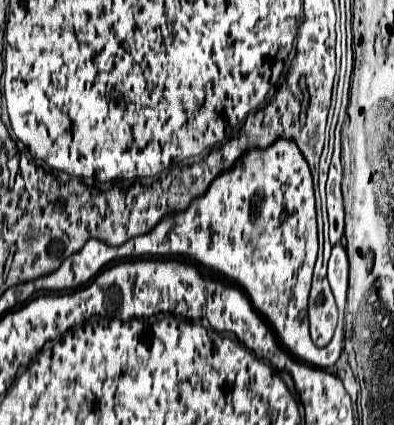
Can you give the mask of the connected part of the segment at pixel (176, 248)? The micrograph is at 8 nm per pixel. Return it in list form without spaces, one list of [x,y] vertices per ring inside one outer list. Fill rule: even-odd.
[[[276,140],[266,150],[250,150],[236,162],[236,166],[216,178],[216,182],[210,184],[208,192],[202,198],[196,198],[188,210],[180,214],[166,216],[156,228],[152,228],[144,236],[136,236],[128,242],[124,242],[118,248],[110,248],[100,240],[88,240],[86,246],[72,254],[64,264],[48,274],[50,288],[48,290],[77,289],[86,284],[92,276],[100,272],[102,266],[106,266],[112,260],[118,258],[138,258],[138,256],[182,256],[188,260],[198,262],[200,266],[210,268],[212,272],[224,274],[228,280],[234,280],[252,300],[254,308],[266,316],[274,332],[278,334],[284,348],[288,348],[294,356],[302,358],[306,364],[312,364],[316,368],[330,368],[336,364],[340,352],[342,352],[342,340],[344,330],[336,330],[332,342],[324,348],[314,346],[310,332],[308,332],[308,299],[311,282],[318,254],[318,230],[316,208],[314,208],[314,190],[312,190],[312,174],[308,168],[308,162],[304,162],[304,156],[300,154],[298,146],[290,140]]]

